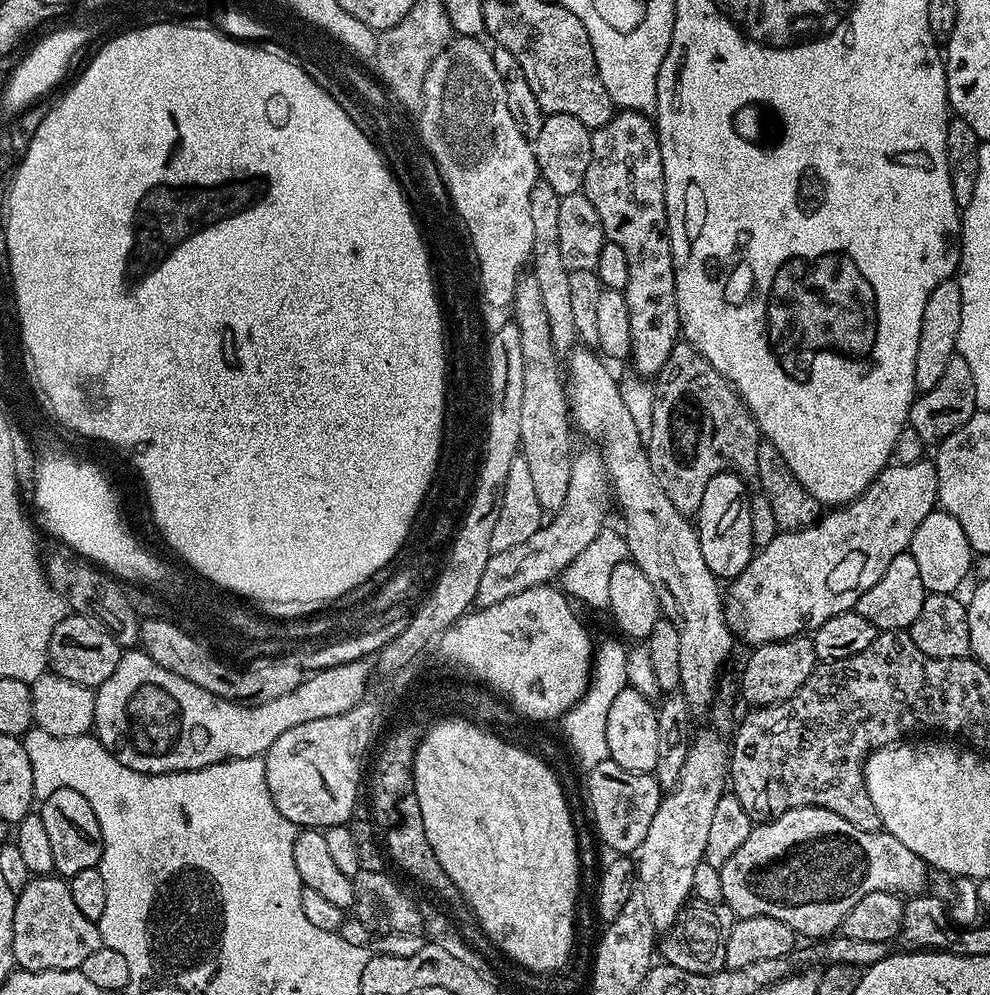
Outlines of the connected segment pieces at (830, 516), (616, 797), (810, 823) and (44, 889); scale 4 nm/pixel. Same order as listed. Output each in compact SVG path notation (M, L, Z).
M925 458L918 462L910 462L909 464L889 463L888 467L883 468L874 477L872 484L856 500L837 507L835 510L825 511L820 519L809 528L794 530L793 532L777 531L767 541L769 544L761 552L759 549L753 555L752 560L746 566L746 570L742 570L742 574L738 574L736 579L727 585L726 595L724 596L724 620L739 639L741 636L748 643L748 646L755 646L757 644L778 642L791 636L811 634L816 631L818 626L822 626L822 622L826 622L843 612L853 611L858 598L862 598L862 594L866 594L866 590L870 590L870 586L874 586L874 582L878 582L878 578L882 578L882 573L886 570L886 566L890 566L890 562L894 562L894 558L898 558L898 554L908 551L910 542L914 538L914 530L918 530L918 522L922 522L922 518L926 518L926 514L930 514L937 507L937 494L938 474L936 473L936 465L931 459Z
M613 760L598 762L598 766L587 769L588 804L592 807L592 820L596 823L596 832L600 840L616 854L639 853L646 834L650 831L650 822L658 814L662 799L662 789L650 772L634 774L622 770Z
M795 808L773 820L757 823L752 829L750 838L746 838L746 842L742 842L742 846L720 868L722 894L724 895L723 903L728 905L733 917L769 916L770 918L778 918L778 922L786 922L786 926L793 928L796 931L797 937L800 938L804 938L804 936L827 938L833 935L839 929L840 923L846 918L846 914L850 914L850 910L854 910L855 904L858 903L858 898L866 898L866 894L874 894L875 892L899 892L905 897L911 898L923 893L927 889L924 887L927 884L929 887L930 884L930 876L928 880L928 875L930 875L930 869L924 860L918 858L918 854L914 854L914 850L909 850L907 846L902 846L902 842L898 842L898 838L894 838L890 833L883 830L879 832L862 830L858 826L846 822L846 818L842 818L825 808Z
M56 874L28 881L14 906L14 958L16 968L25 972L79 970L82 962L102 946L100 926L78 911L67 879Z

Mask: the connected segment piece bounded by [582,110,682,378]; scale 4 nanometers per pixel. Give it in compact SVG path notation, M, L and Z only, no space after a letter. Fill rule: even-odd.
M617 111L606 126L592 132L590 164L582 190L602 218L605 241L620 247L630 265L630 282L623 291L626 306L630 306L630 364L641 377L655 377L682 333L668 237L662 150L655 123L645 113Z

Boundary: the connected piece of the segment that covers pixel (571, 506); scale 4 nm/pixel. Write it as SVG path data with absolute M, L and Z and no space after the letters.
M595 447L592 448L573 455L566 502L549 519L552 521L549 524L548 521L541 523L539 530L526 542L510 546L509 550L495 552L487 560L476 595L479 607L497 605L514 594L522 594L522 590L551 585L606 528L604 519L608 516L608 500L610 504L610 479L608 469L604 467L603 455Z

